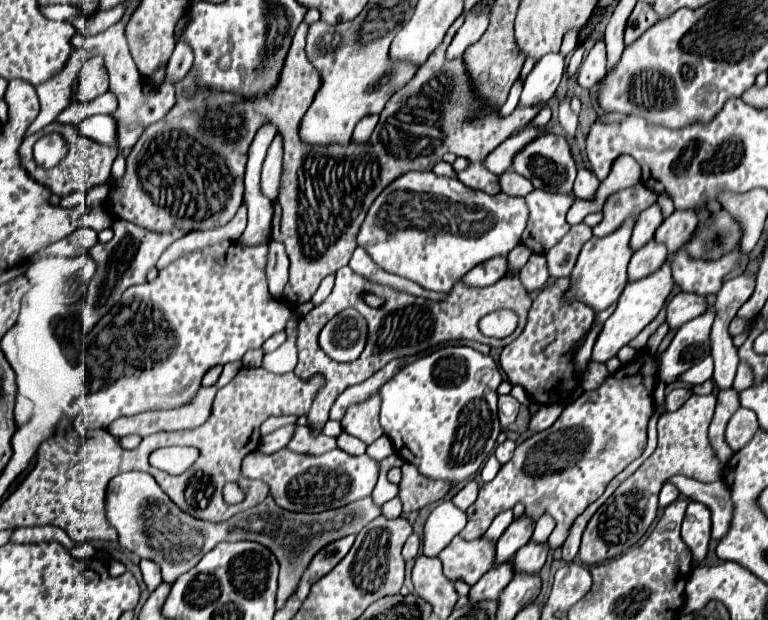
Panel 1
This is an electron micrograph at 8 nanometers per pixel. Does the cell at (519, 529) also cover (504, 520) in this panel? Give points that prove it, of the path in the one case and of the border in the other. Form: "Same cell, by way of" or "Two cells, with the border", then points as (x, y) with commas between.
Two cells, with the border (495, 543), (515, 520)

